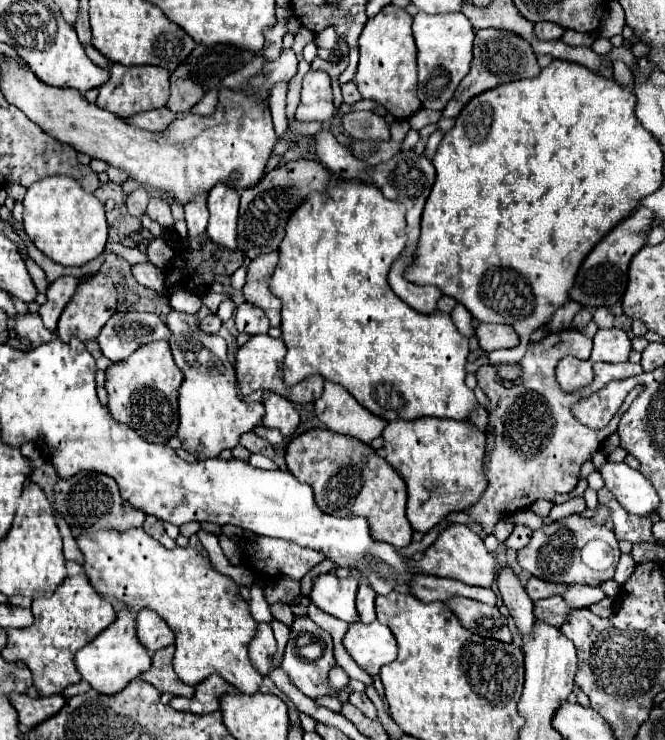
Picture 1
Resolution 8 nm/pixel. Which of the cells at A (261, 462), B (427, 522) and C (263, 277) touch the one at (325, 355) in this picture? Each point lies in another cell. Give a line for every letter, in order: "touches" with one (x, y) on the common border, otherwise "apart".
A: apart
B: touches (428, 417)
C: touches (273, 292)

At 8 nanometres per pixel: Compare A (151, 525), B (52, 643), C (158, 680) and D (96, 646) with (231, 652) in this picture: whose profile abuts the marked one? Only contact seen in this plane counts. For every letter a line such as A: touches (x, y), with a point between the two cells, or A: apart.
A: touches (157, 539)
B: touches (93, 588)
C: touches (176, 673)
D: touches (128, 609)

